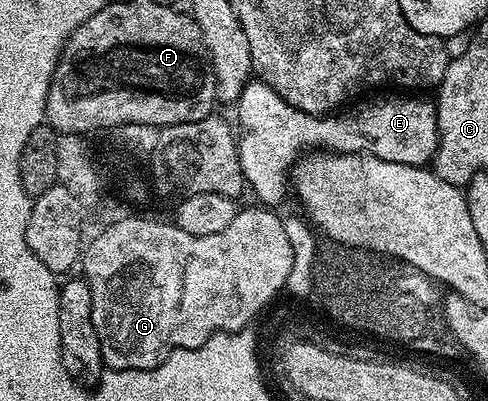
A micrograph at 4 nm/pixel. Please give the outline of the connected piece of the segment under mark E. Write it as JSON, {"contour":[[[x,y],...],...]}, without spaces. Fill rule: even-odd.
{"contour":[[[250,81],[248,84],[246,84],[245,88],[243,89],[243,93],[237,98],[236,104],[235,104],[235,110],[237,110],[237,123],[236,126],[239,128],[239,134],[237,135],[237,156],[239,157],[239,165],[241,166],[241,171],[245,175],[245,182],[247,184],[248,190],[251,192],[254,191],[255,194],[257,194],[257,199],[259,202],[258,204],[261,205],[277,205],[273,203],[277,203],[280,201],[281,198],[285,195],[285,186],[288,188],[291,183],[291,172],[297,162],[298,159],[302,158],[306,153],[312,152],[314,149],[324,149],[327,151],[338,151],[339,154],[343,153],[361,153],[362,155],[374,155],[375,157],[379,157],[383,161],[395,161],[399,165],[415,165],[416,167],[423,167],[426,166],[432,160],[434,153],[437,151],[437,145],[439,142],[439,136],[437,133],[437,104],[434,102],[432,98],[429,99],[421,99],[425,97],[418,97],[416,94],[413,93],[393,93],[390,94],[393,95],[390,97],[390,99],[369,99],[366,101],[366,103],[358,102],[356,105],[358,107],[350,106],[348,109],[342,109],[332,115],[312,115],[311,113],[303,113],[299,109],[295,109],[295,105],[287,105],[287,101],[283,101],[283,97],[279,97],[279,93],[275,93],[275,89],[271,89],[271,85],[267,85],[266,83],[260,82],[260,81]]]}

